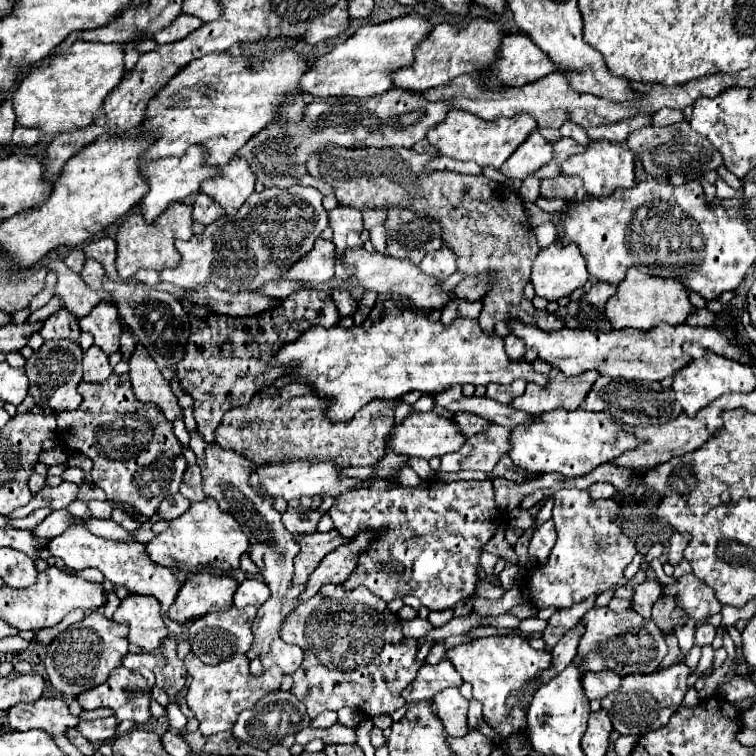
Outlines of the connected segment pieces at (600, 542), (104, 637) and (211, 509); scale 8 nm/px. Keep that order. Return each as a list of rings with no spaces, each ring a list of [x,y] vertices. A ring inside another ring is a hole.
[[[570,488],[554,494],[552,520],[556,524],[558,540],[552,548],[546,566],[540,566],[530,578],[532,602],[542,608],[568,608],[582,602],[594,592],[626,586],[624,568],[636,556],[636,544],[620,530],[620,506],[614,500],[592,500],[586,490]]]
[[[100,612],[88,614],[84,620],[72,624],[64,630],[46,652],[46,672],[50,684],[68,696],[78,696],[86,690],[92,690],[108,680],[108,674],[118,668],[128,654],[128,626],[116,624],[114,620],[104,618]]]
[[[208,498],[202,502],[194,502],[186,514],[172,520],[170,528],[158,534],[148,546],[146,552],[152,562],[168,568],[178,570],[200,570],[200,568],[214,568],[214,570],[234,570],[240,566],[240,556],[250,550],[250,542],[242,532],[236,518],[224,512],[216,500]]]

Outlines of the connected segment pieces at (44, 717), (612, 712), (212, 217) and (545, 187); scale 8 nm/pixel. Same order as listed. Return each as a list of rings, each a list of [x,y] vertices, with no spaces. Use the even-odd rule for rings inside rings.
[[[40,698],[34,704],[16,704],[8,710],[8,724],[12,730],[44,730],[48,734],[66,734],[68,728],[78,726],[80,718],[72,716],[62,698]]]
[[[674,664],[668,668],[660,668],[654,674],[626,676],[622,680],[622,686],[602,700],[602,708],[608,712],[614,724],[614,730],[626,736],[640,736],[640,734],[648,734],[666,726],[670,716],[680,708],[684,700],[686,678],[690,674],[694,674],[694,670],[688,668],[686,664]],[[628,710],[630,710],[630,732],[624,732],[624,714]]]
[[[198,194],[196,202],[194,202],[194,220],[198,220],[200,224],[208,226],[212,222],[216,222],[220,216],[224,216],[224,210],[220,204],[216,204],[212,198],[208,198],[206,194]]]
[[[558,174],[556,178],[544,178],[540,196],[544,198],[562,198],[562,200],[574,200],[576,194],[582,188],[582,180],[576,176]]]

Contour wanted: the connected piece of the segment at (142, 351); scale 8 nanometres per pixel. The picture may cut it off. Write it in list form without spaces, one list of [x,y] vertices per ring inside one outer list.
[[[138,346],[134,350],[128,376],[132,382],[132,390],[140,402],[156,404],[170,422],[184,418],[184,412],[178,404],[176,394],[170,388],[170,382],[162,376],[154,358],[144,346]]]

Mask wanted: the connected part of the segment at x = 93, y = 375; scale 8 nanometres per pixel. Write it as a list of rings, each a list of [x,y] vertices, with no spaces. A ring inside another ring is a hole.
[[[92,346],[84,352],[84,380],[86,382],[104,382],[112,374],[108,354],[100,346]]]

